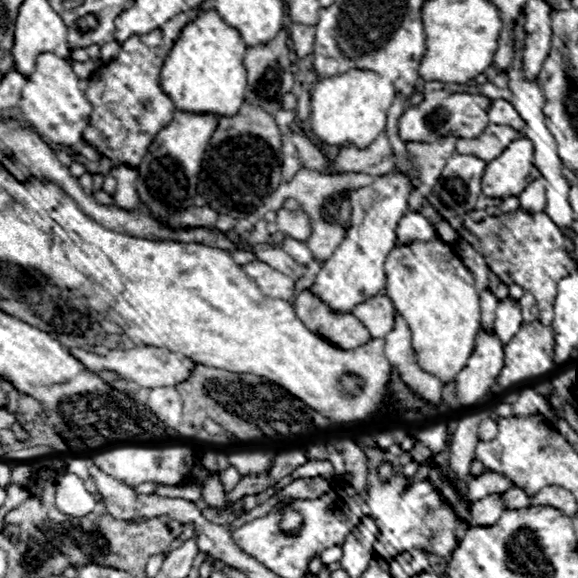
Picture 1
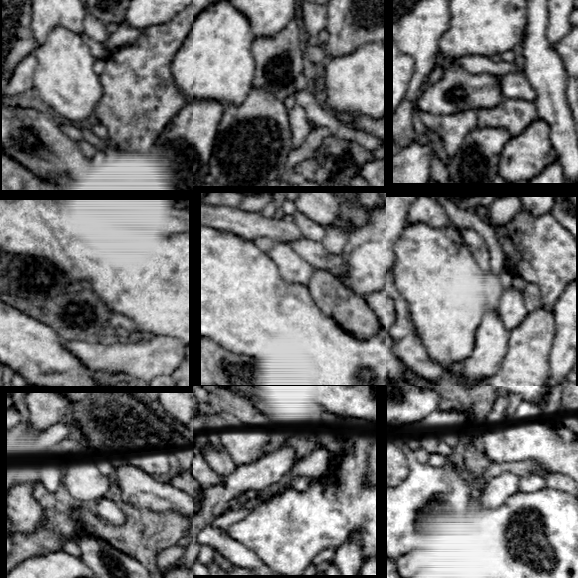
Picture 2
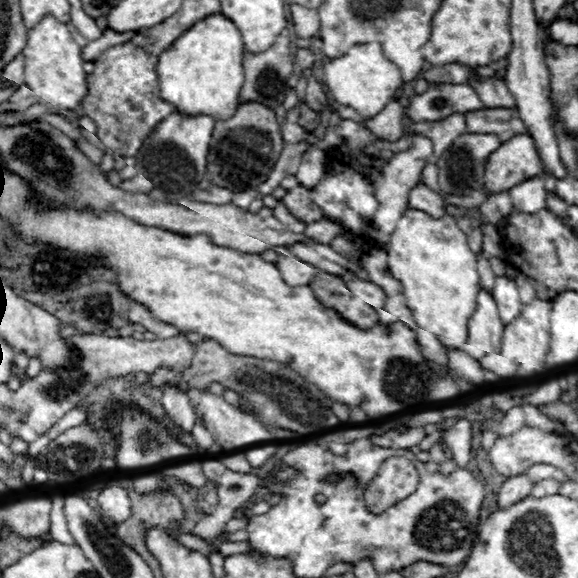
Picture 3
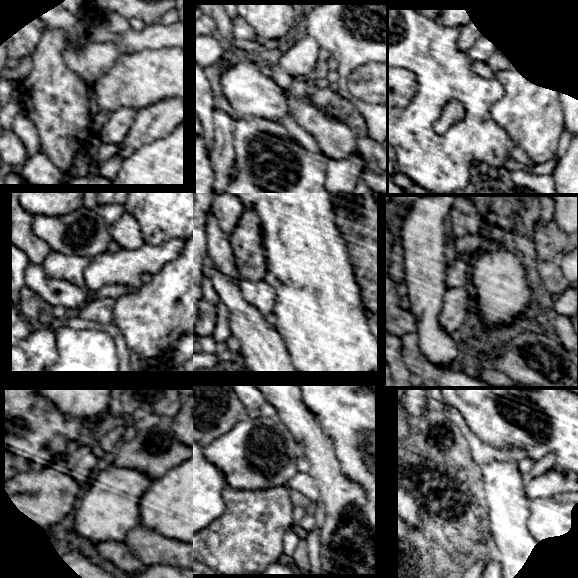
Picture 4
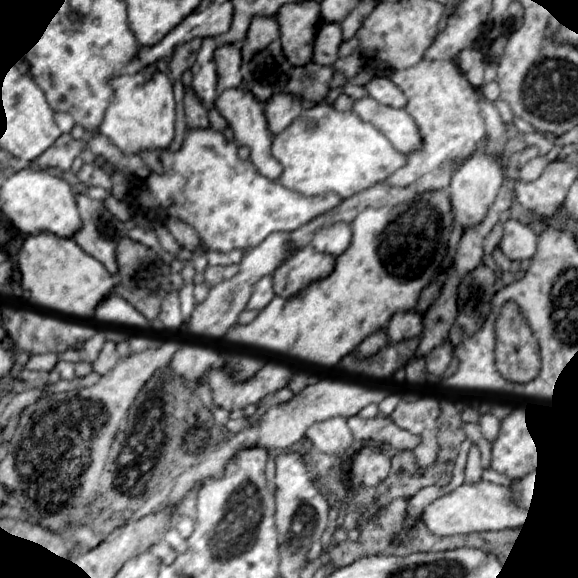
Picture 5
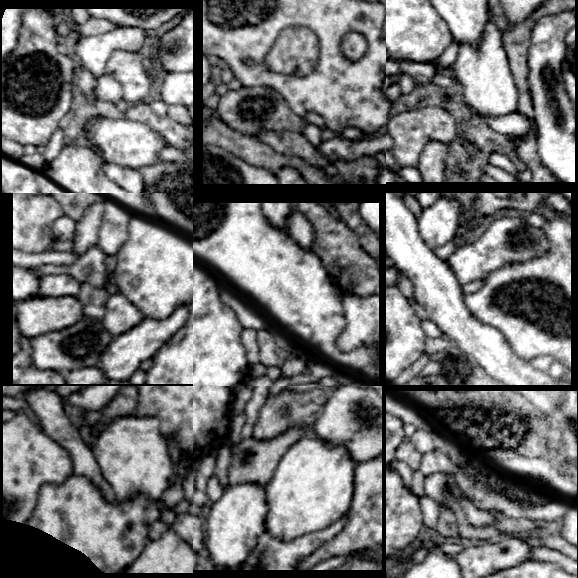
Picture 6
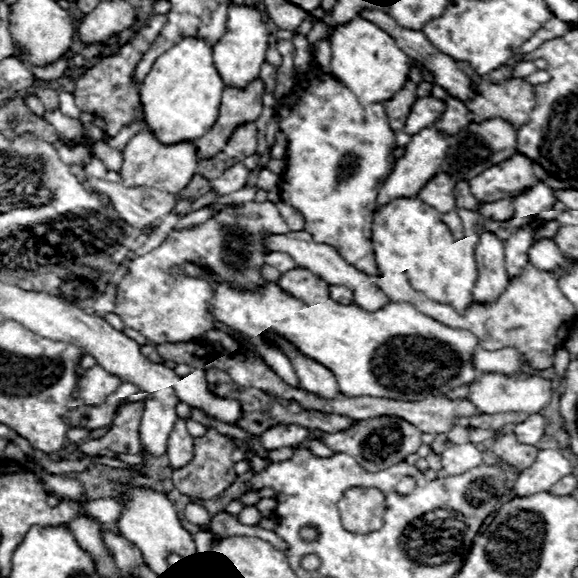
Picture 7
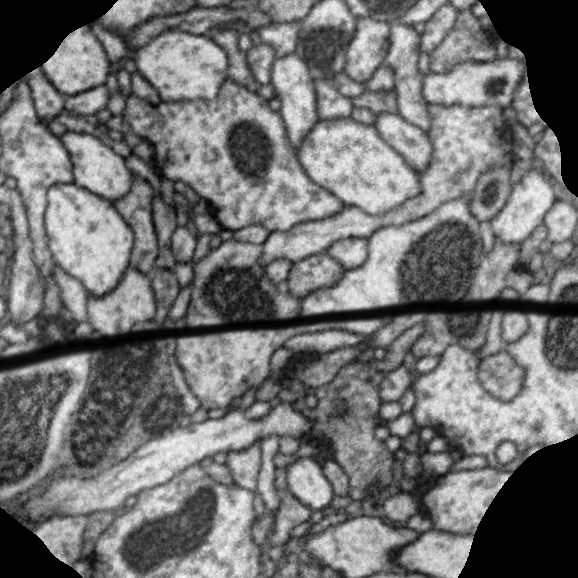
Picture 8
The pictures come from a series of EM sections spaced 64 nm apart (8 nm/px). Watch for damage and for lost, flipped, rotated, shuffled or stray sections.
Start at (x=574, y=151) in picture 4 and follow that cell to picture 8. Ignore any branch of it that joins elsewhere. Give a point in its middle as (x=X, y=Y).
(x=359, y=548)

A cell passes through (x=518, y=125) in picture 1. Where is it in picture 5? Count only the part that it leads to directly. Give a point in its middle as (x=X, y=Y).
(x=216, y=20)

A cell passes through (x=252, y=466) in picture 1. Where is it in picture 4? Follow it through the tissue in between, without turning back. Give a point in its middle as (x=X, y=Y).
(x=423, y=234)

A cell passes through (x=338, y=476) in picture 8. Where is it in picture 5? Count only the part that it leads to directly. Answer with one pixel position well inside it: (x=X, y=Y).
(x=375, y=430)

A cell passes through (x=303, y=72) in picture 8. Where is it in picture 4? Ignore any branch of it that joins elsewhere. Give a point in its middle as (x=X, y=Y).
(x=125, y=267)

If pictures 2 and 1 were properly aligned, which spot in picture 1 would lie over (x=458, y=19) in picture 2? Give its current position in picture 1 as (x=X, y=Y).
(x=438, y=43)

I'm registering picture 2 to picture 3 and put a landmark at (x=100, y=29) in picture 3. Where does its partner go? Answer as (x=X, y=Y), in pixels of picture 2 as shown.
(x=111, y=31)

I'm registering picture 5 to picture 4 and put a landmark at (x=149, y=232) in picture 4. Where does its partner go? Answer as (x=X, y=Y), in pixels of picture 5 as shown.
(x=286, y=143)

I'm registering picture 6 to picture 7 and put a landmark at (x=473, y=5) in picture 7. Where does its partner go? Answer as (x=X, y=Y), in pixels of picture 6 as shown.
(x=15, y=483)

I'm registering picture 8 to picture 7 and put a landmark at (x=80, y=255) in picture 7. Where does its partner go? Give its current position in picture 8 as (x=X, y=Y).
(x=135, y=389)

